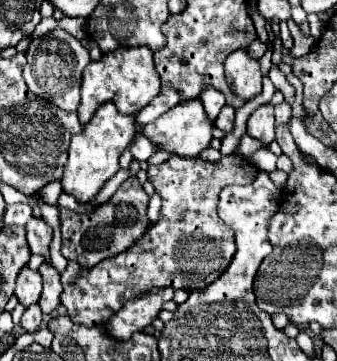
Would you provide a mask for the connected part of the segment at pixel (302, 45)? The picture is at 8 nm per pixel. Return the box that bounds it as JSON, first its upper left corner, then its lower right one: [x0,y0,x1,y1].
[287,19,316,58]

